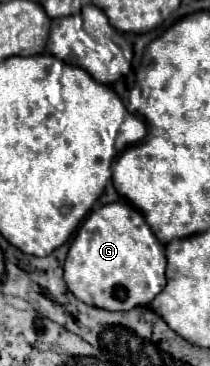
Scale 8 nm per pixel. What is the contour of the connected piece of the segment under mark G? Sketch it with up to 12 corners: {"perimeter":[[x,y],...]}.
{"perimeter":[[128,202],[82,222],[64,282],[104,310],[148,306],[164,244]]}

